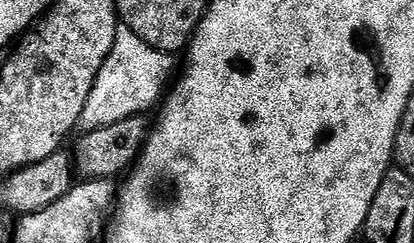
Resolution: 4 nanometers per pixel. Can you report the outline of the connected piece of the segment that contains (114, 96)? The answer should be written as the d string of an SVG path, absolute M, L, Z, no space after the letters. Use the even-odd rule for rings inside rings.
M126 27L117 28L114 47L106 63L102 63L102 71L98 71L90 99L86 99L86 107L82 107L79 128L87 131L110 127L110 123L147 114L147 109L155 110L173 80L174 61L173 54L150 47L150 43L138 39L134 31Z

